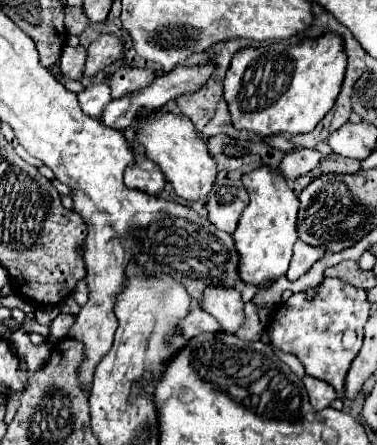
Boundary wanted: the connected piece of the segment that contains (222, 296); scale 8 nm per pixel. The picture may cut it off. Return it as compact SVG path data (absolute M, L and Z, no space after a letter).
M207 287L199 307L213 315L227 333L235 333L243 325L243 301L237 289Z

